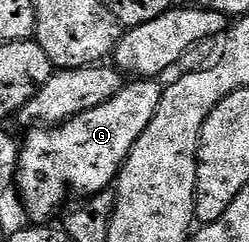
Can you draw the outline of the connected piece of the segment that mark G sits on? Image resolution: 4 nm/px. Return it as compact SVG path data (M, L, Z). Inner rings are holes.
M154 79L131 81L134 81L131 85L130 82L123 84L122 90L115 97L100 103L100 107L92 107L92 111L84 111L62 125L34 127L27 132L30 134L27 135L26 142L21 142L18 150L16 188L31 222L49 222L46 220L58 208L63 208L62 200L69 195L70 189L74 193L82 193L81 195L93 195L102 193L117 182L118 172L122 169L126 156L132 151L136 139L140 139L140 135L144 135L144 127L152 123L154 109L160 103L163 91L163 86Z

